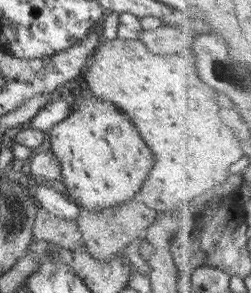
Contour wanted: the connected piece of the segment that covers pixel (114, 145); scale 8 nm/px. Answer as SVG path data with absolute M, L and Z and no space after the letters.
M87 89L75 96L69 115L53 125L47 134L46 147L57 158L60 167L60 181L67 190L69 201L78 203L85 210L101 212L103 208L117 208L117 205L129 202L129 199L139 191L145 181L147 171L151 169L153 155L139 139L131 121L121 115L113 105L103 100L93 98Z

